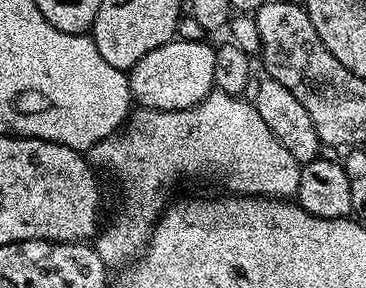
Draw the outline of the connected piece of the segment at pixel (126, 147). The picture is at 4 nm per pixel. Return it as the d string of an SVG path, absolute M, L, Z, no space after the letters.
M214 90L186 110L133 111L116 132L88 149L89 164L113 172L124 195L120 213L112 224L105 223L99 229L94 240L105 268L123 269L143 253L162 211L160 191L183 176L217 176L224 180L229 193L241 196L267 196L273 200L295 197L301 165L274 138L270 126L262 122L255 103L236 96Z

